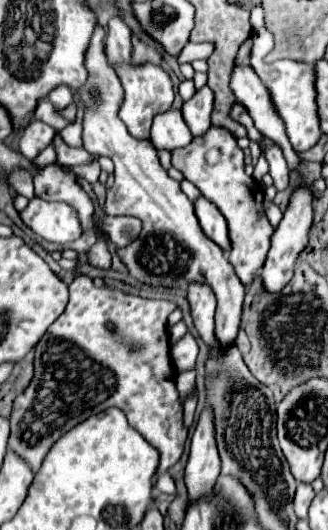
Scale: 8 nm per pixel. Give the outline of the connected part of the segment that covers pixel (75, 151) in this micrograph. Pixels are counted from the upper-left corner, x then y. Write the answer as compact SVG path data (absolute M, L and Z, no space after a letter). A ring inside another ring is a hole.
M56 134L53 140L57 153L57 162L65 166L89 164L94 156L82 148L69 148L69 146Z

